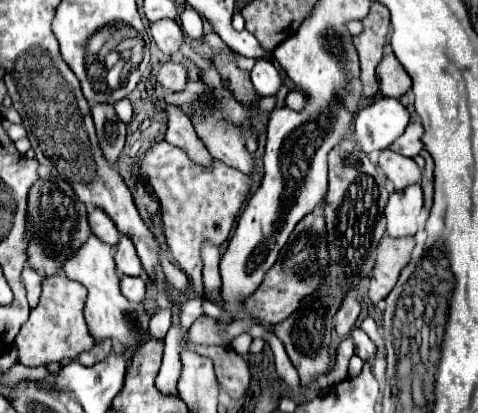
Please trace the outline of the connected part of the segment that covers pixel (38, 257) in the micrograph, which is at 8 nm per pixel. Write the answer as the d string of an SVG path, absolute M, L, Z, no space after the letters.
M60 177L48 181L38 179L28 195L26 213L26 237L28 237L28 265L44 275L54 275L78 247L88 239L90 225L84 203L74 195L70 183Z

